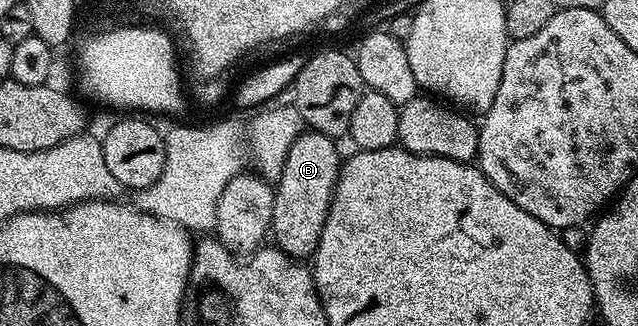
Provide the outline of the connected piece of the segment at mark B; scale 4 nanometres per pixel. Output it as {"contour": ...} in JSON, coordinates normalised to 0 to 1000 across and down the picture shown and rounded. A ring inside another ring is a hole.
{"contour":[[[476,405],[459,436],[459,454],[453,454],[453,479],[447,479],[447,515],[440,528],[437,555],[429,561],[428,580],[431,610],[428,613],[428,675],[422,709],[429,752],[444,767],[455,791],[481,798],[489,788],[503,736],[503,699],[509,699],[509,675],[516,663],[519,617],[525,598],[525,555],[531,546],[531,512],[534,482],[527,426],[495,411],[492,405]]]}

